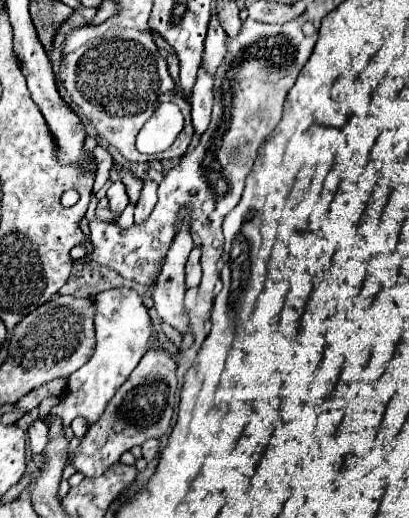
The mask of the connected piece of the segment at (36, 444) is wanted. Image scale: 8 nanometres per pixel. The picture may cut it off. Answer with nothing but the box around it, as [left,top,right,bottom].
[27,419,49,455]

